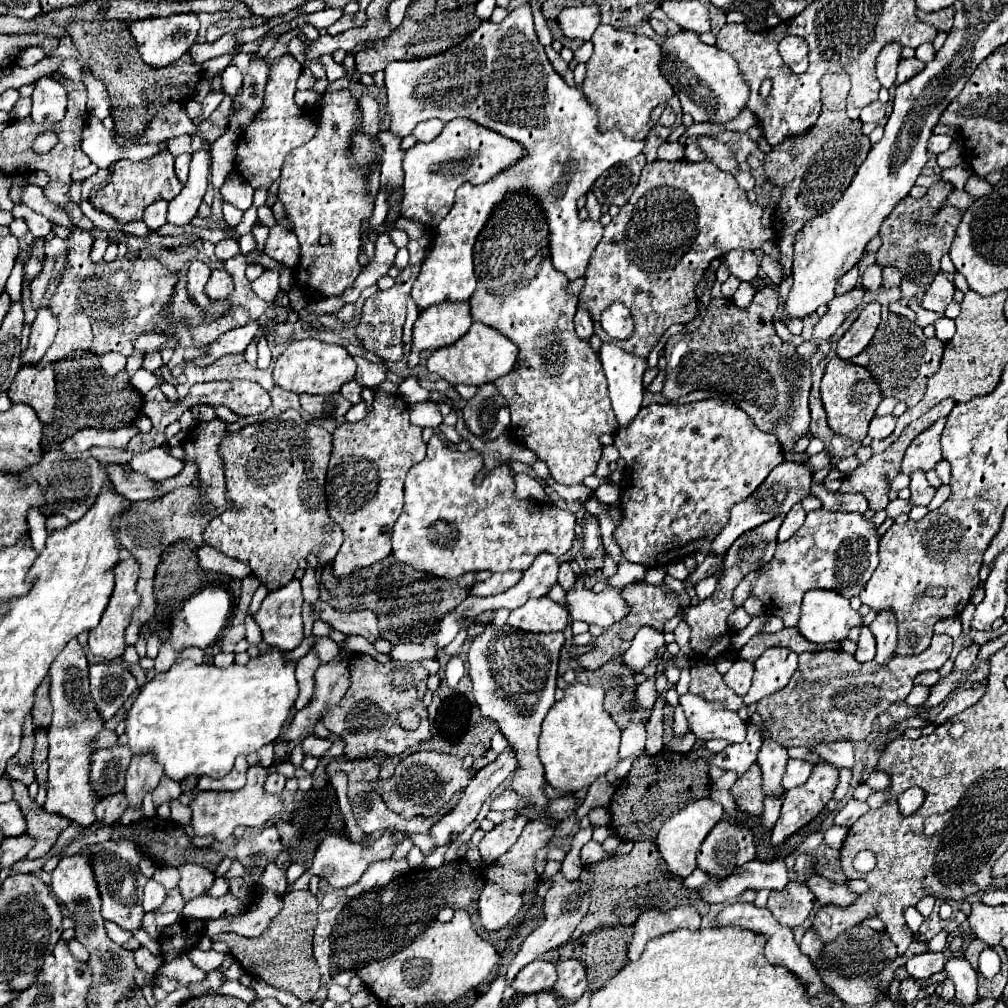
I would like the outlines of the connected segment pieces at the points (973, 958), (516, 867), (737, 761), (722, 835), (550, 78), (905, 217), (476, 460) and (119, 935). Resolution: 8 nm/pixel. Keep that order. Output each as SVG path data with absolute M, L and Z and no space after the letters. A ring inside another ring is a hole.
M972 939L970 941L970 945L966 947L966 959L972 963L972 967L974 969L978 969L978 955L984 951L984 941L980 941L980 939Z
M538 819L528 821L520 839L508 849L504 855L496 859L496 863L486 869L486 879L500 883L504 889L514 893L536 891L540 885L540 875L534 871L536 853L548 845L554 827L542 823Z
M748 723L748 737L740 745L728 745L722 753L716 753L712 759L712 765L724 769L724 771L734 771L738 775L744 775L752 763L756 763L758 751L762 747L762 735L760 729L752 723Z
M720 821L704 839L698 853L698 867L710 875L726 877L756 857L754 837L746 823Z
M520 5L502 23L484 21L472 35L468 35L462 43L454 45L452 49L426 57L426 59L412 59L412 61L396 61L386 67L386 91L388 91L388 111L390 111L390 129L396 135L406 137L414 131L420 121L426 119L442 119L448 123L456 117L466 117L476 121L482 127L488 127L496 133L502 133L508 139L518 141L524 147L524 157L514 165L506 167L490 181L482 185L468 185L456 191L456 201L452 211L440 221L436 227L436 237L432 241L430 253L422 263L420 275L412 287L412 297L418 309L426 309L428 305L436 305L440 301L468 301L476 289L476 275L474 275L474 261L472 251L474 243L488 223L490 215L500 207L500 203L512 193L532 195L546 217L548 231L550 231L550 257L556 271L564 273L570 281L582 277L588 267L588 259L596 245L602 239L604 227L600 221L580 221L578 219L578 197L586 195L592 183L612 165L620 161L628 161L642 153L644 141L626 137L620 129L598 131L598 111L586 99L586 95L576 89L568 87L566 81L554 71L552 63L544 53L544 45L538 41L534 31L532 11L530 5Z
M940 179L934 185L930 185L928 193L922 199L906 197L904 201L900 201L900 205L896 205L896 209L888 215L888 219L880 229L882 245L876 253L876 263L880 267L894 265L902 273L902 283L900 283L902 305L908 305L912 299L916 299L916 295L922 295L930 287L930 283L940 271L942 255L949 252L956 227L962 219L962 211L948 205L946 201L954 189L956 187L952 183ZM932 265L938 265L938 269L932 269Z
M434 435L428 443L428 455L424 461L416 463L406 477L406 497L404 511L392 529L392 549L394 557L412 565L418 571L432 573L442 579L458 579L470 571L526 571L538 553L552 553L556 557L564 555L574 541L576 517L568 509L554 505L542 505L538 501L514 499L514 479L508 465L500 465L486 473L482 483L476 485L474 477L484 467L482 455L478 451L460 453L442 443Z
M105 921L104 925L108 937L118 945L122 945L132 937L130 931L123 930L114 922Z

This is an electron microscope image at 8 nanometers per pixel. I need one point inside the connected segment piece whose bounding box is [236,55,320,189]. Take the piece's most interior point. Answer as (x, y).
(280, 125)

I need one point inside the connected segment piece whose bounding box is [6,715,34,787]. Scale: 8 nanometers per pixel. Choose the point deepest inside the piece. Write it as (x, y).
(20, 768)

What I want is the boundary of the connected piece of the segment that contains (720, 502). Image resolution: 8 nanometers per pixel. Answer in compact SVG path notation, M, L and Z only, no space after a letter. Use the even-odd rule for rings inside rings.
M718 399L686 405L650 403L640 409L628 427L620 427L614 433L614 447L626 459L620 479L622 521L614 531L614 539L626 561L644 567L668 567L672 561L698 551L712 553L712 541L730 521L732 507L752 495L768 473L784 461L776 435L760 431L740 407ZM698 541L702 541L702 547L694 547Z

